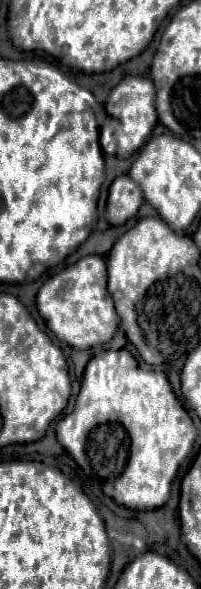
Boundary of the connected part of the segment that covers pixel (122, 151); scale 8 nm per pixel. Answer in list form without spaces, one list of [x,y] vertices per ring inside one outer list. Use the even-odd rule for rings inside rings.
[[[128,76],[124,78],[108,96],[105,103],[106,112],[110,117],[110,126],[100,126],[99,142],[105,155],[128,158],[136,150],[144,146],[148,140],[154,124],[156,124],[156,108],[154,108],[154,86],[152,80],[146,76]],[[114,130],[114,132],[112,132]]]

